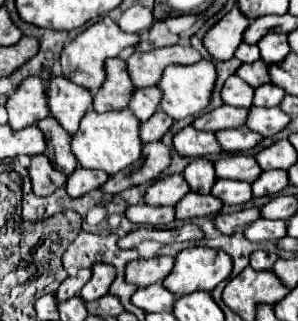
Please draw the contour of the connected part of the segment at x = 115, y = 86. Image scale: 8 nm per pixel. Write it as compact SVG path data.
M118 57L106 59L104 73L106 73L106 79L102 87L92 91L94 111L104 113L112 109L124 109L130 101L130 91L134 91L134 85L126 75L126 63Z

